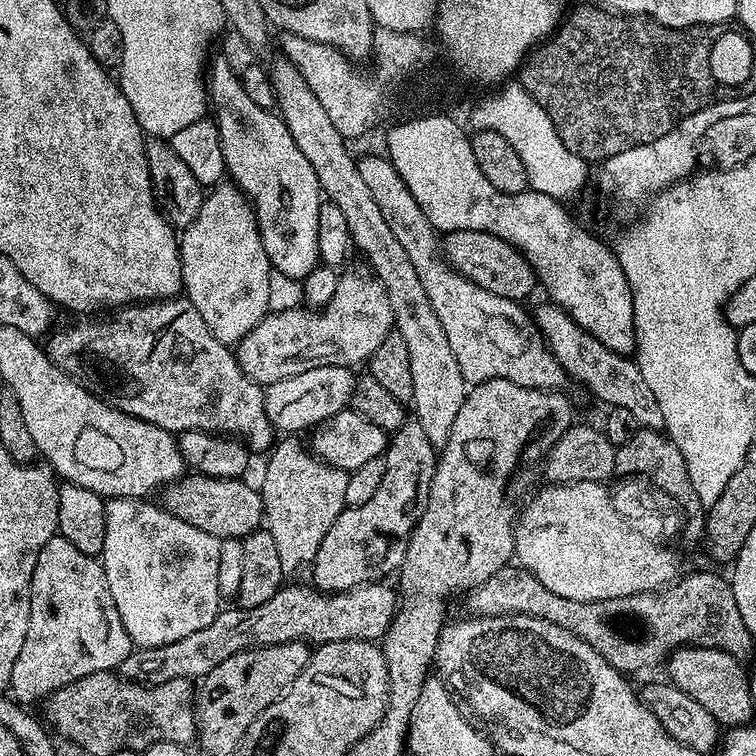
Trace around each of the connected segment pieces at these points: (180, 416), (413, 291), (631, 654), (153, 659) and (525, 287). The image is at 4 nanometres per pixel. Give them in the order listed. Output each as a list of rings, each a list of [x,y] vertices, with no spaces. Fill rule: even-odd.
[[[187,298],[141,302],[115,309],[111,316],[112,320],[96,321],[76,318],[73,324],[65,328],[57,327],[47,337],[49,358],[87,392],[111,408],[119,408],[167,432],[215,432],[218,436],[231,436],[246,445],[252,454],[264,454],[273,447],[274,429],[270,418],[266,418],[264,388],[245,374],[237,353],[210,334],[210,326],[202,322],[202,314],[194,310]],[[156,320],[172,321],[156,336]]]
[[[278,58],[272,66],[270,65],[270,75],[276,95],[278,115],[286,122],[286,130],[290,130],[290,138],[294,138],[294,146],[298,146],[302,154],[306,154],[306,162],[310,162],[314,174],[318,174],[321,193],[334,206],[338,206],[338,210],[342,210],[342,215],[346,217],[351,243],[355,247],[357,244],[364,251],[369,264],[367,267],[386,290],[386,298],[390,298],[395,331],[402,338],[402,342],[406,342],[406,350],[410,353],[410,374],[414,377],[414,398],[410,408],[411,411],[416,411],[413,412],[414,419],[422,426],[422,430],[426,430],[426,438],[430,438],[432,445],[439,450],[444,447],[446,438],[450,438],[450,426],[454,426],[454,418],[458,415],[466,391],[462,370],[458,370],[458,358],[454,358],[454,350],[450,350],[450,341],[446,339],[446,330],[442,330],[442,322],[438,322],[438,314],[434,314],[434,306],[430,306],[430,298],[426,298],[426,286],[422,286],[422,280],[418,278],[418,272],[414,270],[414,264],[407,257],[402,242],[398,242],[390,226],[386,226],[386,218],[382,218],[382,210],[378,210],[378,202],[374,202],[374,194],[370,194],[370,186],[362,182],[362,174],[358,174],[356,166],[357,159],[348,150],[349,145],[346,139],[330,122],[325,107],[318,102],[318,98],[306,84],[306,79],[291,61],[285,58]]]
[[[509,566],[498,570],[494,578],[486,578],[471,592],[467,593],[468,612],[473,616],[533,616],[542,618],[554,626],[562,626],[562,630],[570,630],[582,642],[594,646],[610,666],[614,666],[625,674],[640,672],[651,664],[656,664],[665,659],[678,648],[713,648],[723,650],[735,660],[747,661],[747,656],[752,652],[754,638],[750,630],[746,630],[746,622],[742,622],[742,614],[734,602],[734,590],[727,579],[724,580],[716,572],[692,572],[689,576],[681,575],[675,582],[659,591],[627,594],[625,597],[608,598],[605,601],[574,601],[571,598],[562,598],[548,590],[534,576],[521,566]]]
[[[384,582],[363,584],[348,592],[321,592],[312,586],[303,588],[300,584],[290,584],[282,586],[278,594],[262,602],[262,606],[247,610],[225,607],[210,626],[194,630],[194,634],[186,634],[186,638],[178,638],[178,642],[136,648],[120,663],[119,675],[142,684],[161,684],[171,680],[196,682],[210,674],[214,666],[226,662],[226,658],[234,654],[245,652],[247,648],[265,648],[295,640],[316,646],[343,640],[376,642],[388,633],[398,611],[397,589],[387,588]]]
[[[482,230],[447,233],[442,240],[442,255],[459,276],[466,277],[470,282],[482,286],[482,290],[490,290],[490,294],[498,294],[502,298],[523,301],[523,296],[530,295],[532,287],[535,289],[538,284],[532,267],[519,250],[510,246],[510,242]]]

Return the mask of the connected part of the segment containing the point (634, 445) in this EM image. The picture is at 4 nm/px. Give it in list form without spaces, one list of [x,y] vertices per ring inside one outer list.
[[[641,428],[630,442],[619,445],[614,458],[615,475],[620,478],[627,476],[644,476],[650,483],[665,491],[674,498],[683,512],[682,540],[688,544],[701,543],[704,540],[704,521],[706,509],[704,503],[694,494],[694,485],[690,483],[690,470],[686,470],[686,458],[674,446],[674,442],[663,431],[654,428]]]

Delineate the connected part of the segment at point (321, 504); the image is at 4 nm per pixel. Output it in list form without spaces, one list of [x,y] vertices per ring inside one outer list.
[[[284,438],[267,453],[268,465],[264,468],[264,477],[258,483],[258,491],[264,503],[264,519],[266,530],[274,538],[278,545],[278,554],[282,558],[282,570],[286,574],[292,574],[303,566],[304,560],[315,561],[318,554],[318,546],[322,546],[322,538],[326,538],[326,530],[334,526],[334,518],[346,507],[346,482],[348,473],[340,468],[322,463],[312,455],[307,447],[299,444],[299,439]]]

